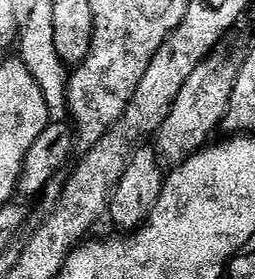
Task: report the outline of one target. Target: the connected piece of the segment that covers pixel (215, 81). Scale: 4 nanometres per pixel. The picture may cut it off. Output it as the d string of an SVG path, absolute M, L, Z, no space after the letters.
M215 52L188 78L188 84L184 84L184 88L180 90L180 96L176 98L168 120L156 135L156 140L162 148L161 157L167 163L170 161L175 162L172 164L181 164L198 151L206 149L211 141L210 133L214 129L217 131L226 119L230 98L238 80L238 69L239 67L230 63L222 52Z

